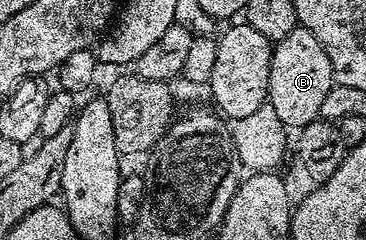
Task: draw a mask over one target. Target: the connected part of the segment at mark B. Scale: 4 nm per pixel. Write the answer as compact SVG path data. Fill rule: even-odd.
M304 28L291 31L273 46L269 69L269 96L267 104L275 108L275 116L287 128L300 128L321 118L320 108L333 86L333 69L323 44Z

